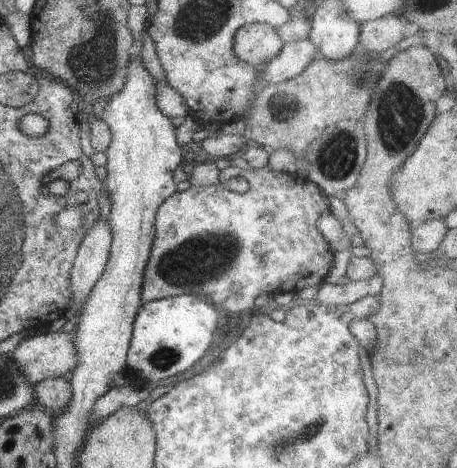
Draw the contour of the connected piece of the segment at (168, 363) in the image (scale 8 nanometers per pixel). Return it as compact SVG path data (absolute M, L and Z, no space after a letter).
M192 295L145 301L137 312L127 350L128 366L122 371L125 383L150 393L157 382L186 372L208 350L217 327L216 307Z

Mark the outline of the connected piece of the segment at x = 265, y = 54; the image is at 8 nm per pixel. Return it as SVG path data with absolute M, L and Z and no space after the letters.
M262 23L245 24L234 35L232 50L250 66L261 66L275 57L284 46L276 30Z

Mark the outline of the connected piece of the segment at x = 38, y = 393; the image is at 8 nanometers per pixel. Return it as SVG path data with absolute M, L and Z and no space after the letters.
M64 377L44 378L33 385L35 404L55 416L67 409L72 393L71 384Z

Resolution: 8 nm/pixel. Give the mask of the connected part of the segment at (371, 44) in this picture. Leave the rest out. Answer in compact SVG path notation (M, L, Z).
M402 14L386 15L372 19L359 26L359 46L370 52L384 52L405 38L402 31L409 22Z

